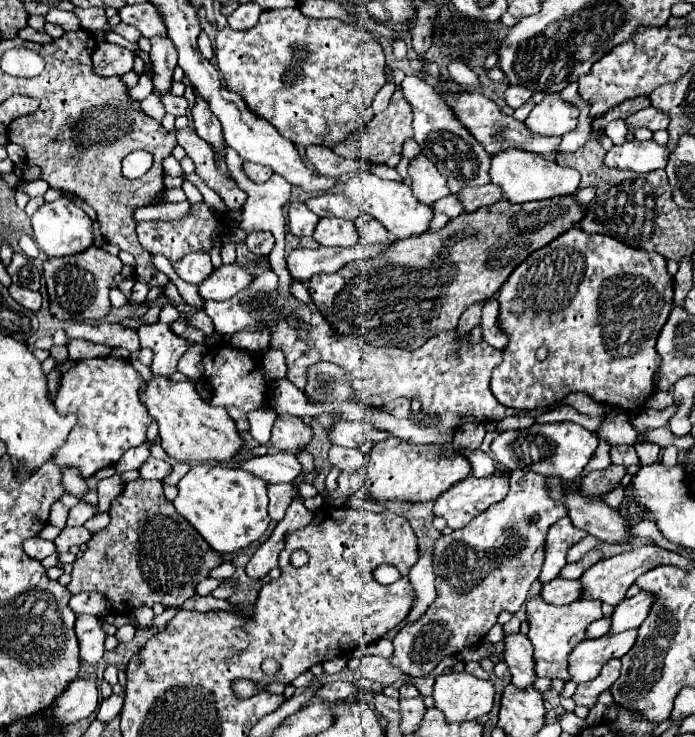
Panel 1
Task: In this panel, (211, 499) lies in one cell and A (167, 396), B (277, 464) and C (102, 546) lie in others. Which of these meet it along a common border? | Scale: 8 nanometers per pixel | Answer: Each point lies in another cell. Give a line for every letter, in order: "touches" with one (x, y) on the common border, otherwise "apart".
A: touches (205, 461)
B: touches (253, 474)
C: touches (196, 529)

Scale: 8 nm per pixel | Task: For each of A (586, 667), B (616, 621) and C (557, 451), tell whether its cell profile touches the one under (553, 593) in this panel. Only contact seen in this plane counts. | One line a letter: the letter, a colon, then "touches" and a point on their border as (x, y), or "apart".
A: apart
B: apart
C: apart

